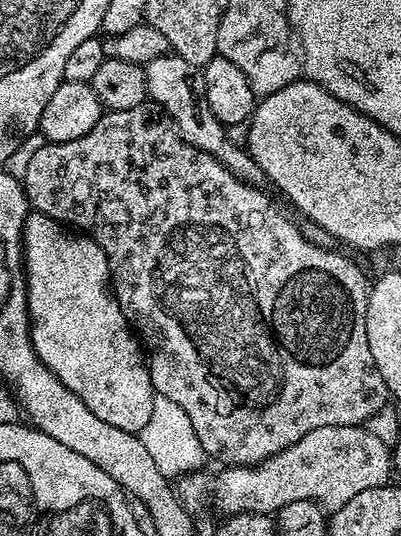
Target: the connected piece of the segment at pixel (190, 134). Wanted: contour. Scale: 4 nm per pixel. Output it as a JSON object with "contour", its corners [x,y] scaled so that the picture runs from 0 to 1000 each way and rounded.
{"contour":[[[421,95],[394,110],[374,110],[374,118],[359,123],[359,138],[372,183],[416,211],[464,267],[474,267],[494,282],[534,289],[544,304],[561,308],[611,345],[648,349],[661,343],[661,326],[643,312],[643,304],[633,304],[616,276],[606,269],[586,271],[569,257],[571,243],[534,215],[534,207],[524,207],[524,192],[514,192],[514,155],[501,123],[464,118],[464,110]]]}

